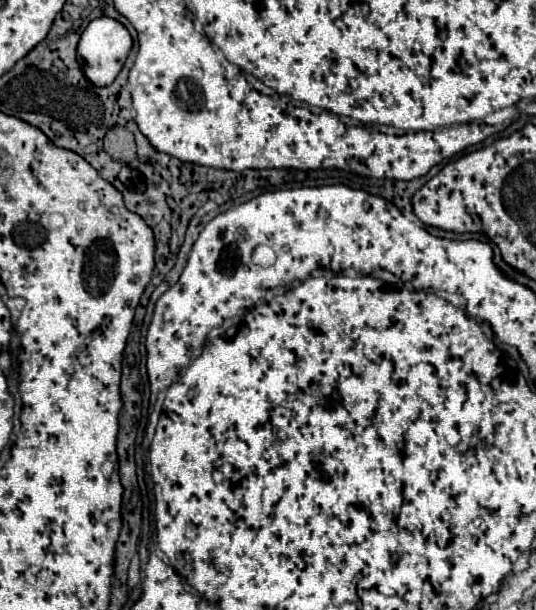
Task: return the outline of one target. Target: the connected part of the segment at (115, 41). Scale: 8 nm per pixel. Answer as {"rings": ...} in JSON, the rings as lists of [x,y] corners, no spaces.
{"rings":[[[101,17],[101,19],[93,19],[87,25],[87,29],[81,33],[81,41],[77,45],[77,59],[79,59],[79,65],[85,73],[85,77],[91,83],[95,83],[97,87],[107,87],[119,75],[131,47],[133,47],[133,39],[131,39],[129,31],[119,21]]]}

